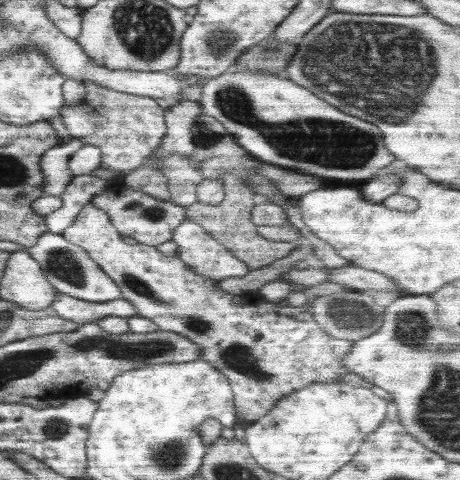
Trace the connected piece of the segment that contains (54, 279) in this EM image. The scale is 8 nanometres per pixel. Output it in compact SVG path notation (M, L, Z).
M46 232L27 252L40 264L44 276L59 293L88 302L108 302L121 299L118 285L110 279L82 247L70 243L57 233Z

